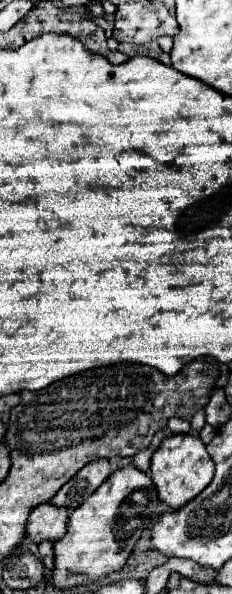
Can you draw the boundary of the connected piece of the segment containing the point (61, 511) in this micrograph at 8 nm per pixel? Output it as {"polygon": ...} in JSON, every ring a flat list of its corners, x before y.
{"polygon":[[52,502,40,504,30,512,26,534,30,536,32,542,42,542,42,540,60,540,66,532,68,524,68,508,66,506,54,506]]}

